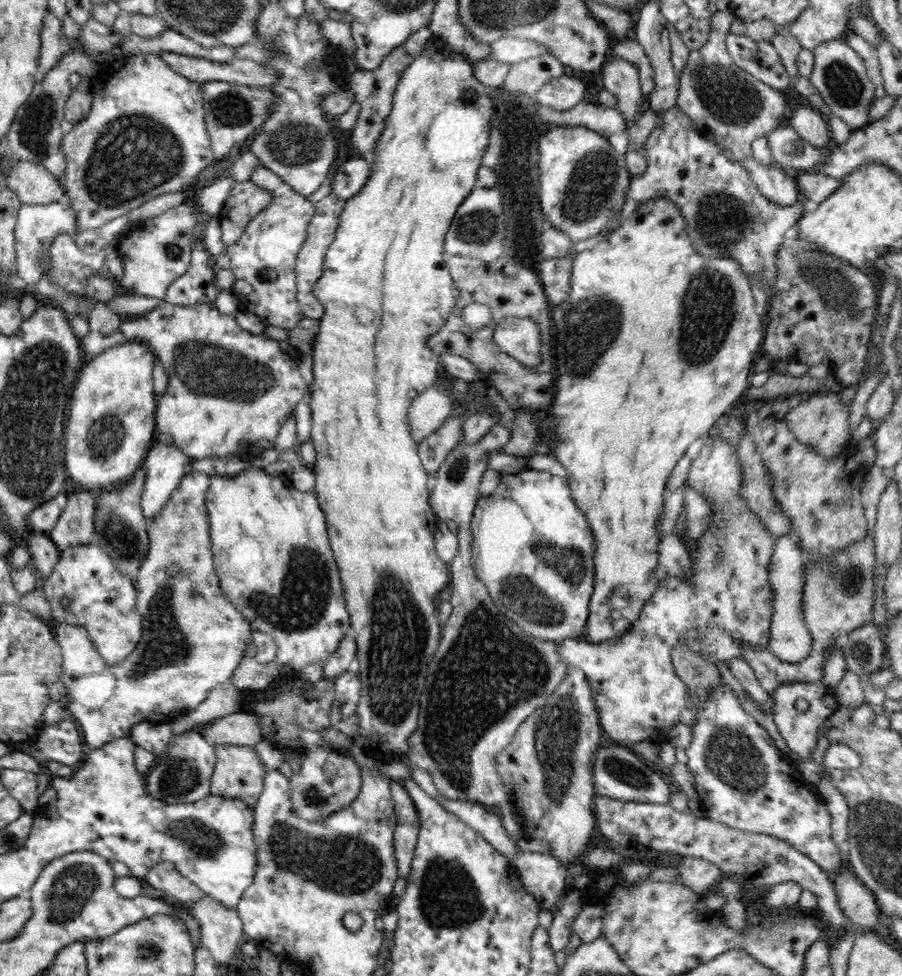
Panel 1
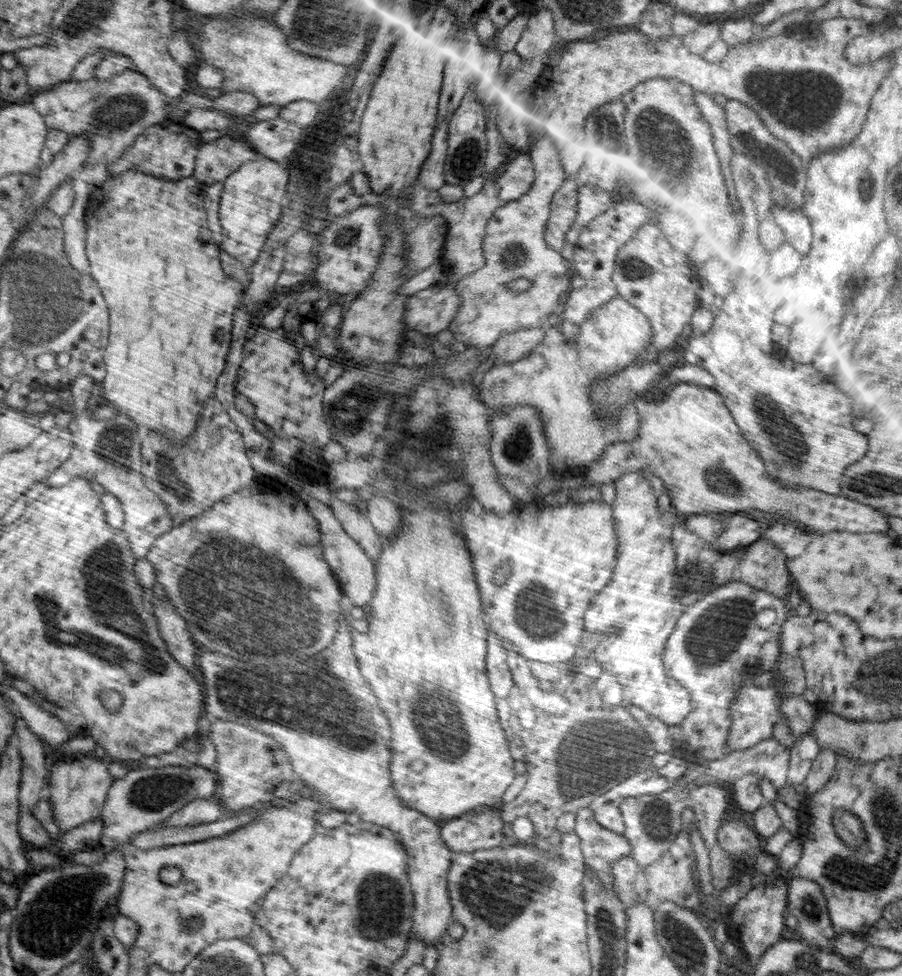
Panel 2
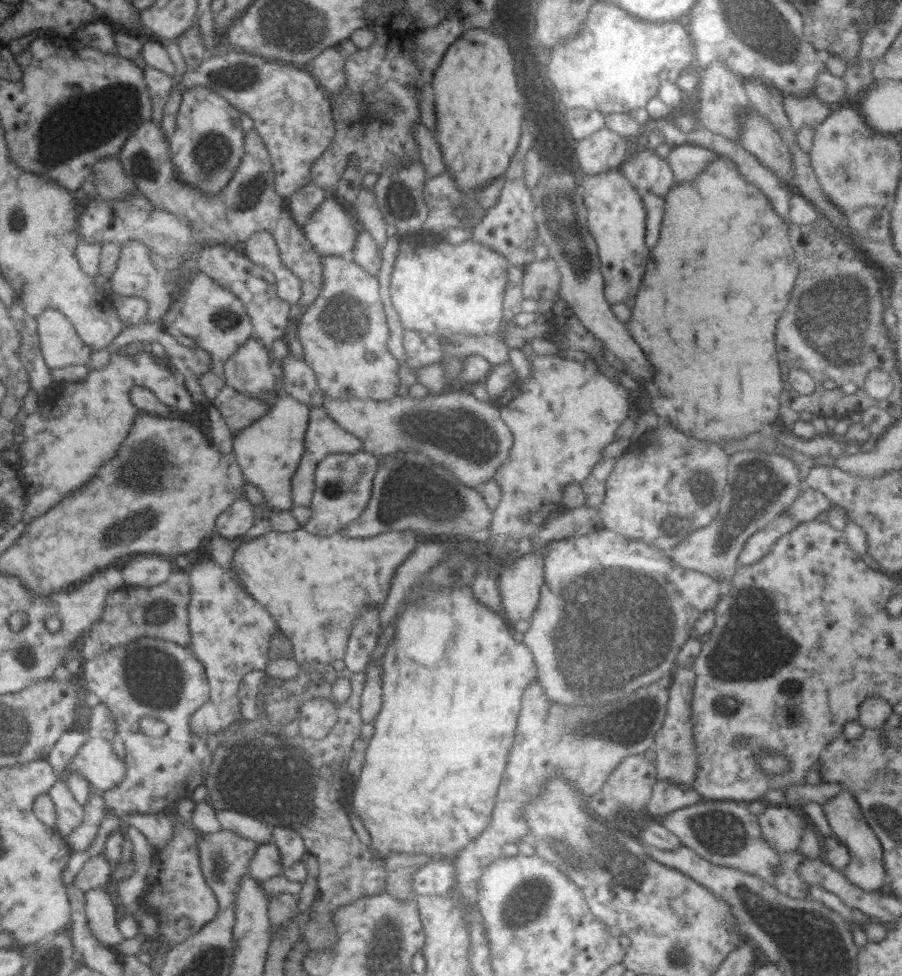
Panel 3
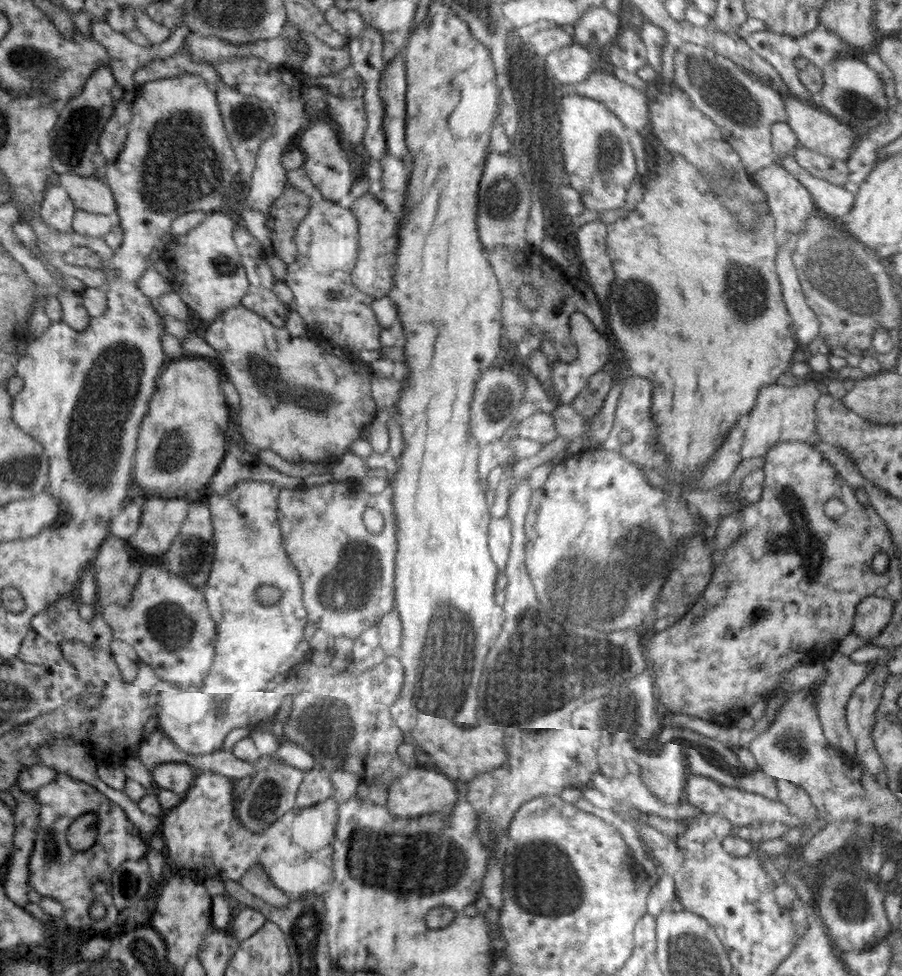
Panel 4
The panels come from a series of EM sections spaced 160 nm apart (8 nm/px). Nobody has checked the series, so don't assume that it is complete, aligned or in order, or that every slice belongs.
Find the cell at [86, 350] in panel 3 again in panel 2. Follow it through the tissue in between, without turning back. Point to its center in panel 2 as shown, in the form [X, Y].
[807, 336]

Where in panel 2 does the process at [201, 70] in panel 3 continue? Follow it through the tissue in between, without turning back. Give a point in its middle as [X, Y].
[802, 87]

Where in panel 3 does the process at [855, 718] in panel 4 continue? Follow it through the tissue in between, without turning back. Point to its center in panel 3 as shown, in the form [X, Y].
[866, 870]

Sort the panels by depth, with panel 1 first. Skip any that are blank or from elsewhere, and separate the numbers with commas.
1, 4, 2, 3

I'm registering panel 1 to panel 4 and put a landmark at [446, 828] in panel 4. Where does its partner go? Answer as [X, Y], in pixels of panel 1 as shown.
[364, 830]

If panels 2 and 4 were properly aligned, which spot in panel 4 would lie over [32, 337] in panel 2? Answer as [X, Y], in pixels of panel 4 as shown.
[855, 301]

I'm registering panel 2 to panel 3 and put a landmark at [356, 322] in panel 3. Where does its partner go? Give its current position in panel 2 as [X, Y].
[496, 264]

